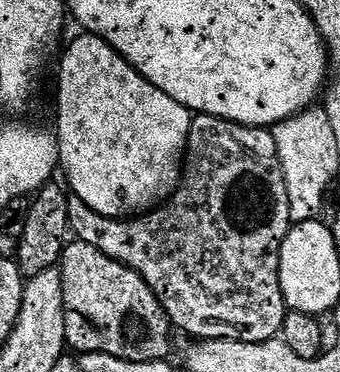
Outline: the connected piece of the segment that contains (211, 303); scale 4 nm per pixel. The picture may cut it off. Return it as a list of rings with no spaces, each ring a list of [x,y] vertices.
[[[197,114],[191,124],[191,132],[189,133],[189,139],[187,140],[187,148],[185,149],[185,165],[181,172],[181,185],[177,187],[173,197],[168,199],[164,204],[157,207],[155,210],[150,210],[149,213],[140,215],[135,218],[108,218],[103,216],[99,212],[95,212],[91,208],[87,208],[87,204],[83,204],[83,200],[79,200],[75,197],[70,197],[67,204],[67,216],[69,217],[69,228],[72,237],[79,242],[86,242],[91,244],[91,248],[99,248],[99,252],[103,252],[107,256],[111,256],[111,260],[119,260],[119,264],[123,264],[127,268],[131,268],[139,276],[143,276],[143,280],[151,288],[151,292],[155,292],[155,296],[161,301],[161,306],[165,310],[165,315],[169,317],[170,323],[174,327],[177,326],[185,334],[190,334],[188,337],[193,340],[204,340],[210,338],[211,340],[231,340],[232,342],[264,342],[266,344],[272,343],[272,338],[276,339],[280,335],[283,328],[283,320],[287,313],[287,307],[285,305],[285,297],[283,296],[283,288],[281,287],[281,281],[279,280],[279,260],[281,259],[281,249],[283,248],[283,240],[289,235],[290,220],[289,220],[289,197],[287,196],[287,180],[283,176],[283,168],[279,164],[279,152],[275,148],[275,140],[272,133],[268,129],[259,126],[240,126],[238,122],[228,122],[222,118],[216,118],[210,114]]]

